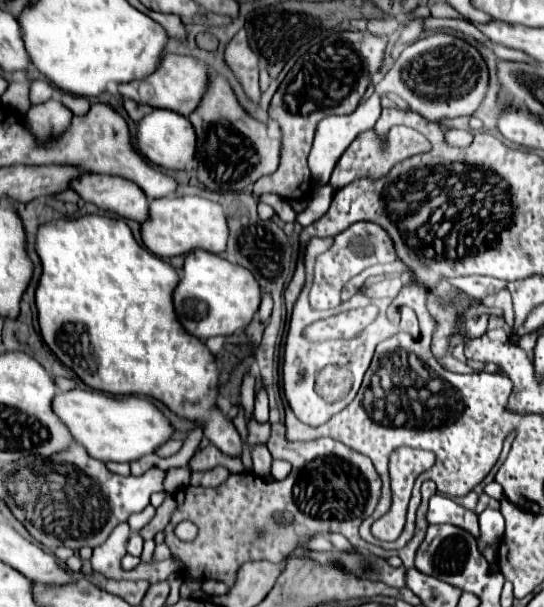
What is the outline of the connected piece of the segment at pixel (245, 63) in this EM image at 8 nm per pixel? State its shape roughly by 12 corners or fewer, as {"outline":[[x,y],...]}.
{"outline":[[241,29],[225,63],[245,95],[259,103],[259,59]]}

